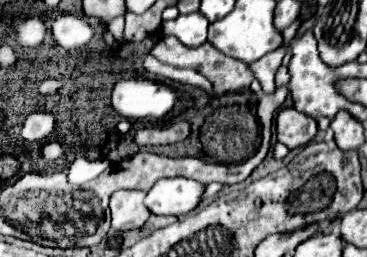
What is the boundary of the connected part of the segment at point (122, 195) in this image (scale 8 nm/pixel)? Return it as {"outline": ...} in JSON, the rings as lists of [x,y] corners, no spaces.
{"outline":[[[116,191],[110,195],[112,227],[118,231],[140,229],[150,217],[148,207],[144,205],[144,191]]]}

